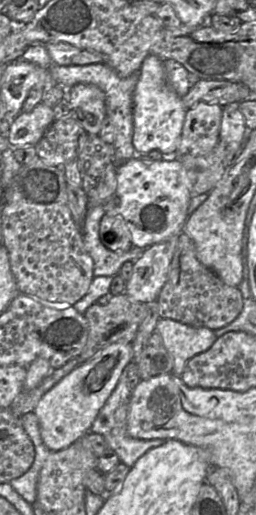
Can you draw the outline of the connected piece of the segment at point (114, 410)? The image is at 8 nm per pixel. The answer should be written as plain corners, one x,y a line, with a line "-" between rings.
125,368
119,378
116,387
98,412
89,431
102,435
108,445
108,448
111,448
113,451
115,451
120,462
127,465
128,467
132,467
135,462
148,450
154,447
158,447
167,441
165,439
135,439
128,434
127,416
131,394
132,391
128,386
128,374

